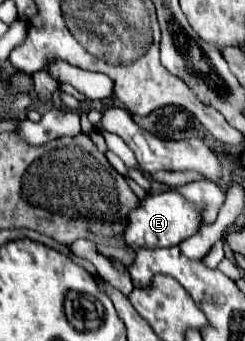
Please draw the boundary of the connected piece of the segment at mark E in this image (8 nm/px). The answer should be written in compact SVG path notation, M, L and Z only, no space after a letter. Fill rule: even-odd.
M167 190L161 194L149 194L147 200L139 200L139 204L133 210L129 210L127 226L121 232L121 240L127 246L169 248L193 236L197 230L199 230L199 206L193 206L181 194Z

